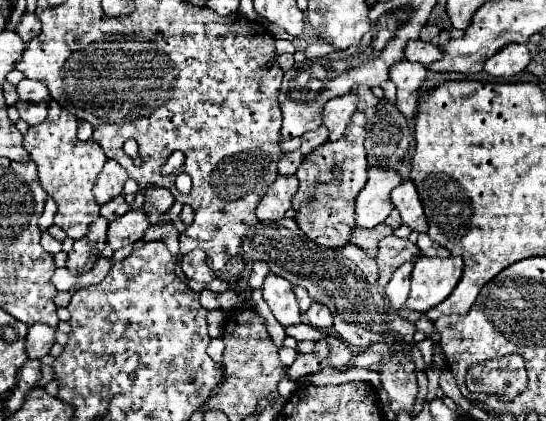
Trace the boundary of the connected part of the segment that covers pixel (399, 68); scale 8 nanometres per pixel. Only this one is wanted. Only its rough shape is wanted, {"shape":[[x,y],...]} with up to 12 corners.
{"shape":[[407,60],[389,78],[397,86],[397,108],[407,120],[417,114],[421,92],[449,80]]}

